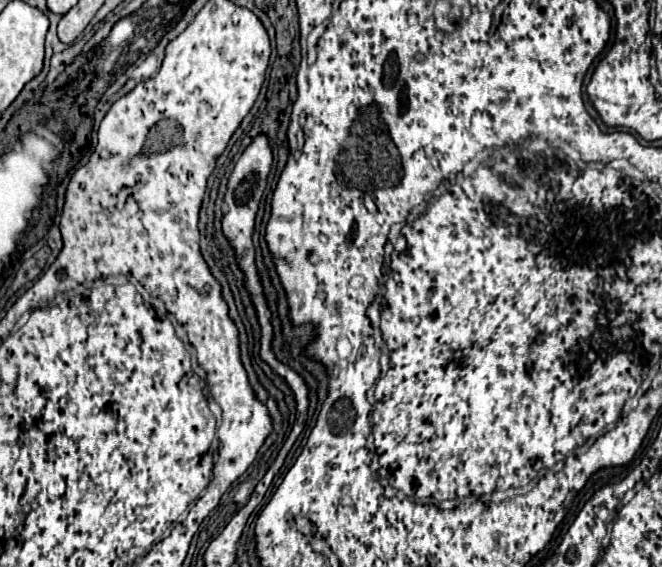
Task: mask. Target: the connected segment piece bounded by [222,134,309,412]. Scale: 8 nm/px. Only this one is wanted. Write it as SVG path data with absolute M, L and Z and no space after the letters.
M258 134L252 144L242 152L242 156L238 158L232 176L228 180L228 188L226 188L226 204L228 204L228 212L222 218L222 228L224 234L228 236L230 244L236 248L236 256L244 268L247 288L249 290L252 302L258 315L258 321L261 327L260 338L260 358L266 362L275 374L283 378L291 388L296 399L296 408L298 412L305 412L309 405L309 389L307 388L303 378L287 365L282 365L272 351L273 327L271 324L271 312L263 294L260 275L255 264L255 250L252 244L252 234L254 234L254 220L256 220L256 212L260 206L260 198L264 194L266 188L266 180L270 174L270 166L272 166L272 148L270 148L270 140L266 134Z

